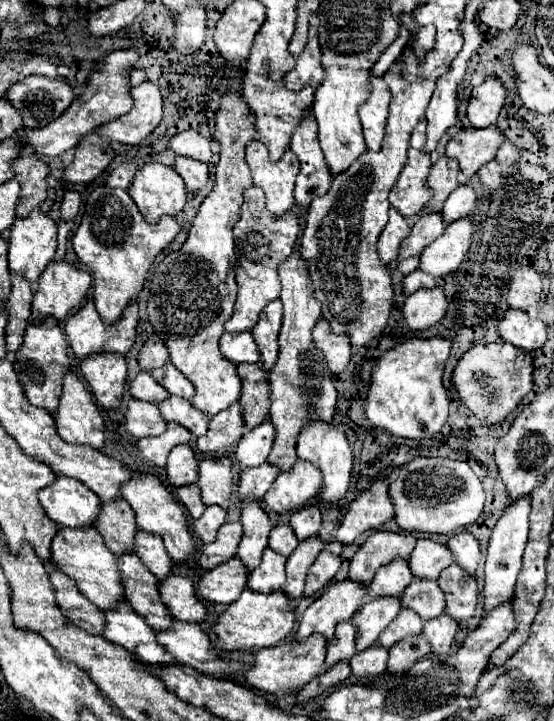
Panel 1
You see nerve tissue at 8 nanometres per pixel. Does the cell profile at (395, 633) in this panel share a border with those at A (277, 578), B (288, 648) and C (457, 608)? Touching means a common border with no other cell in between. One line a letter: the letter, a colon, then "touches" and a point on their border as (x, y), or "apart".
A: apart
B: apart
C: apart

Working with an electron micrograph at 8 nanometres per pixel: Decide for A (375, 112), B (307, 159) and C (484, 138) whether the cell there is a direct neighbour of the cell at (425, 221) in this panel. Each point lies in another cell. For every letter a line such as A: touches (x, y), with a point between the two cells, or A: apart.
A: apart
B: apart
C: apart

